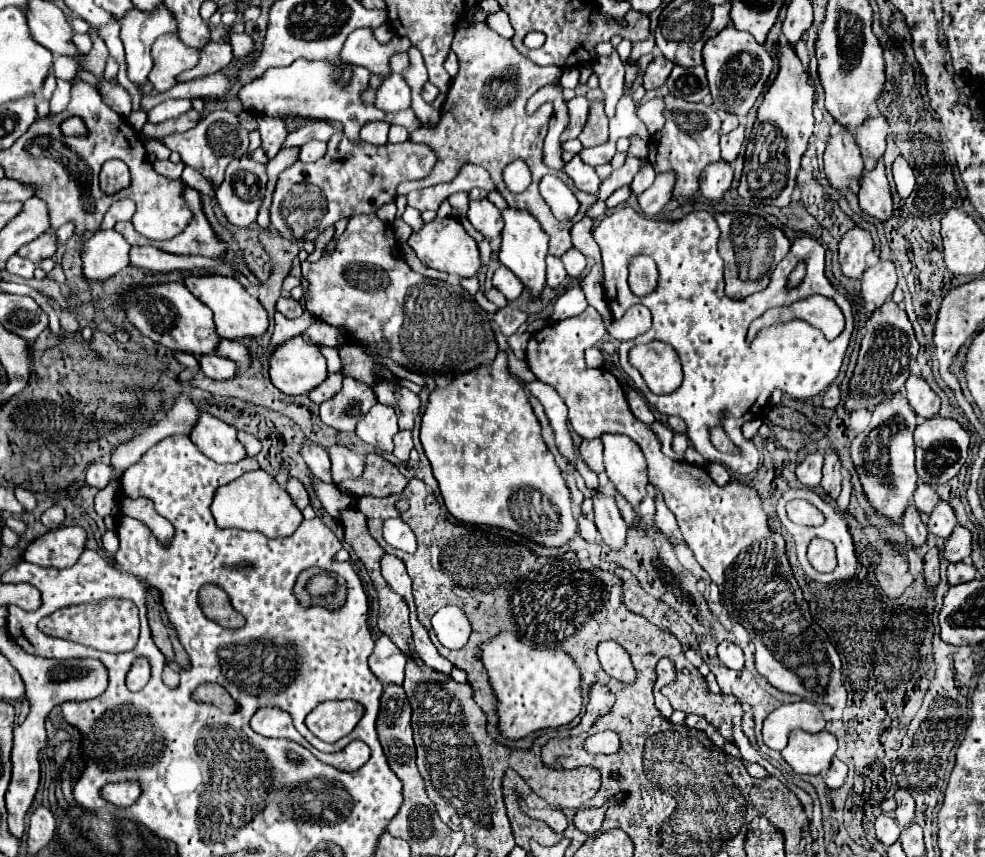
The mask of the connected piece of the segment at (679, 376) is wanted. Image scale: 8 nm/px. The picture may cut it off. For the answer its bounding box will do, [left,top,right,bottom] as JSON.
[631,342,683,394]

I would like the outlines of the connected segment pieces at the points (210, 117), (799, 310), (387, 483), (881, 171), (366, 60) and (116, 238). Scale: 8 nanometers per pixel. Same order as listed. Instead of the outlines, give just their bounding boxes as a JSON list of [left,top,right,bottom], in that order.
[[141,110,249,186],[748,295,843,341],[337,454,407,498],[857,162,893,222],[341,28,411,74],[81,230,129,282]]

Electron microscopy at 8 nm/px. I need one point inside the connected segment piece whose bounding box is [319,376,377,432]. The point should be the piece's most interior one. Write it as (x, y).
(346, 409)

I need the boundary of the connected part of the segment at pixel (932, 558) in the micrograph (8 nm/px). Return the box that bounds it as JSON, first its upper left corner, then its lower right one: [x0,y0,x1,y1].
[923,548,939,590]

